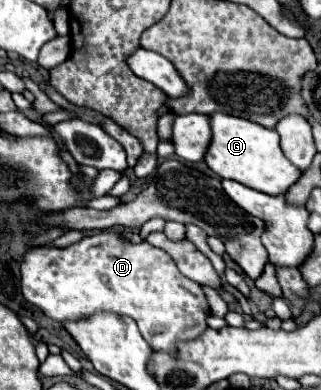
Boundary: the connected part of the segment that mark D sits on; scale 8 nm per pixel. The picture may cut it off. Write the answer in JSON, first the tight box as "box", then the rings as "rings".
{"box":[21,232,209,354],"rings":[[[97,232],[67,248],[43,246],[29,250],[21,262],[21,292],[27,302],[35,304],[43,314],[59,322],[71,322],[79,318],[87,320],[97,312],[131,316],[147,344],[157,352],[175,354],[179,342],[195,340],[207,330],[205,318],[209,316],[209,304],[203,286],[183,276],[175,260],[163,248],[151,246],[149,242],[123,244],[115,232]]]}

